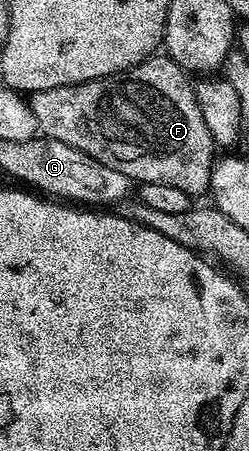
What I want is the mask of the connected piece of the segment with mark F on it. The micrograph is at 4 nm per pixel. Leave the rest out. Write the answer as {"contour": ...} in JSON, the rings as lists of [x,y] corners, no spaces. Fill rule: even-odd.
{"contour":[[[151,55],[136,67],[111,77],[36,91],[29,94],[28,102],[41,136],[60,139],[60,143],[68,143],[68,147],[76,147],[76,151],[84,151],[84,155],[92,155],[92,159],[100,159],[100,163],[108,163],[108,167],[124,171],[131,182],[180,187],[180,191],[198,199],[210,188],[216,146],[212,135],[208,135],[208,126],[204,123],[200,107],[196,107],[194,87],[186,70],[180,68],[170,56],[158,56]]]}

